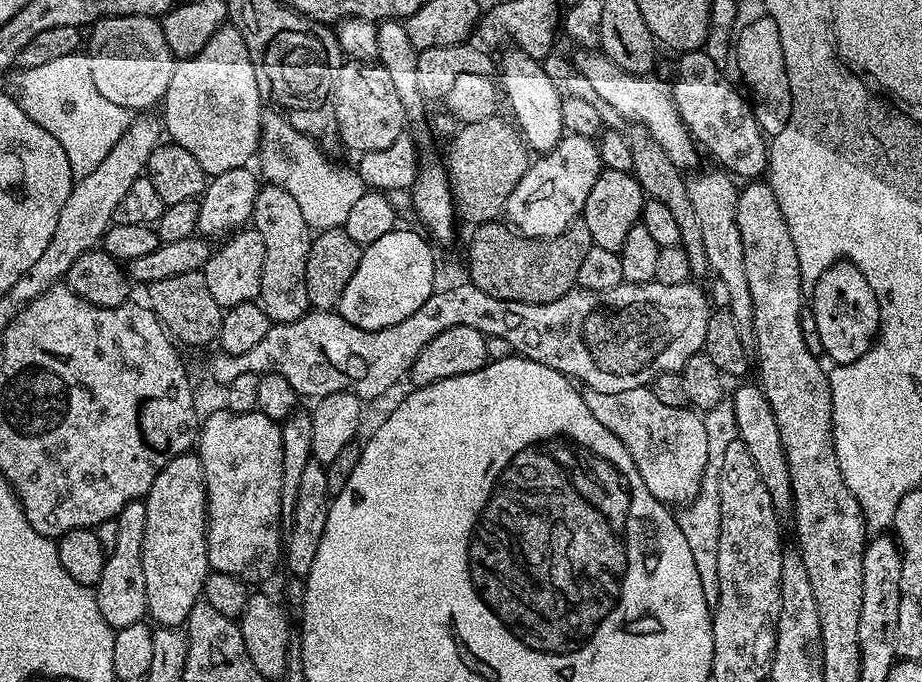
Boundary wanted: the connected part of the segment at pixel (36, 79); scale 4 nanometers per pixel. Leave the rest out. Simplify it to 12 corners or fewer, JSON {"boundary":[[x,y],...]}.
{"boundary":[[80,50],[13,71],[8,95],[98,170],[134,119],[98,94]]}

